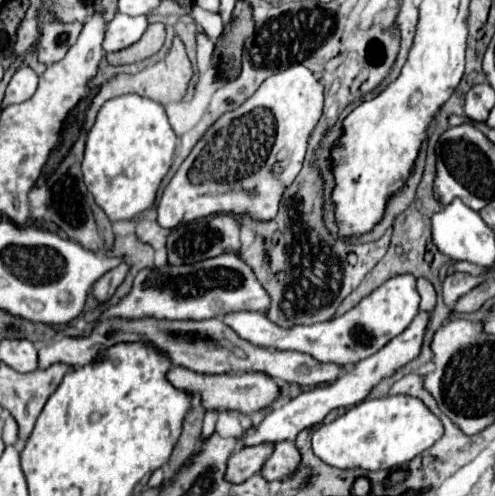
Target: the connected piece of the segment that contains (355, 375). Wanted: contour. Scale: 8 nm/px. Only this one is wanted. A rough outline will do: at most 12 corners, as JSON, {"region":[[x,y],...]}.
{"region":[[428,312],[336,382],[272,408],[246,446],[296,440],[420,356]]}

